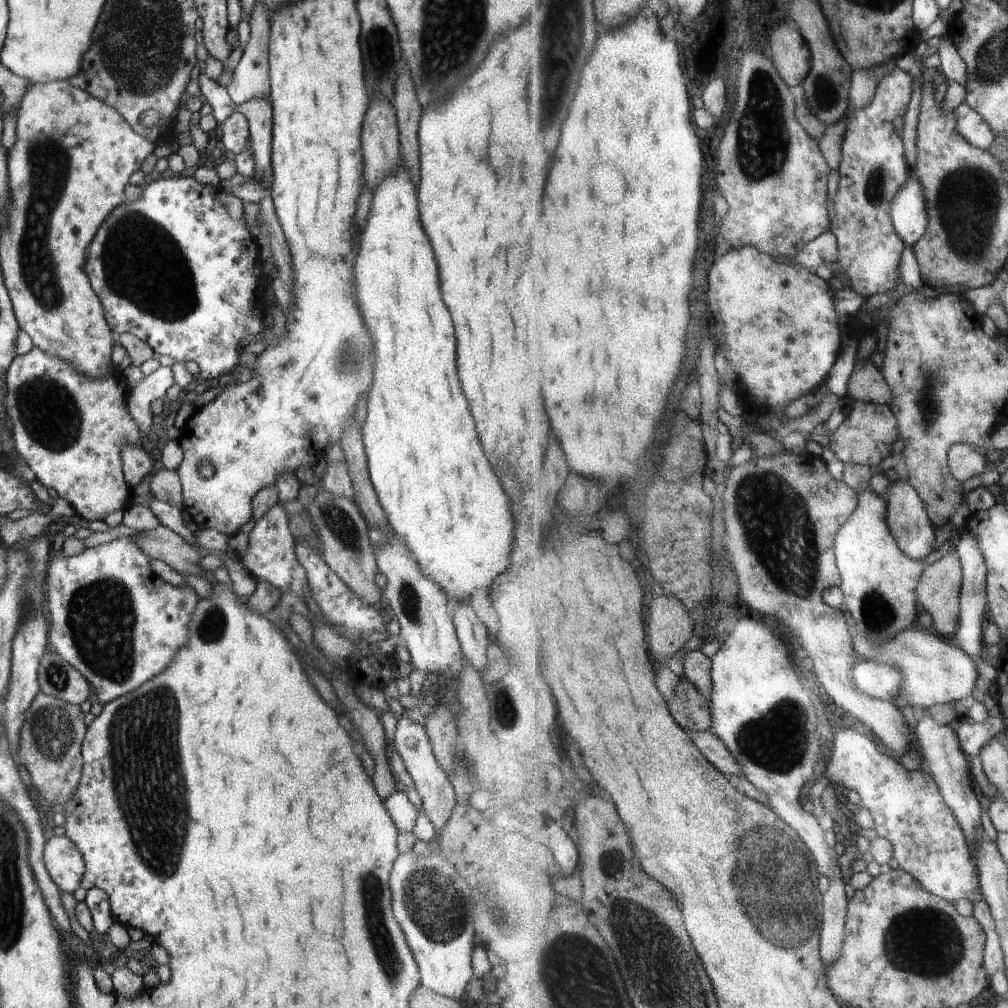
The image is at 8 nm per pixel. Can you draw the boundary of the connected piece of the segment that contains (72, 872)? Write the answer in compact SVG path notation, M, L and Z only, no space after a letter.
M65 835L52 836L45 842L43 862L50 879L62 893L73 894L81 887L85 863L76 844Z

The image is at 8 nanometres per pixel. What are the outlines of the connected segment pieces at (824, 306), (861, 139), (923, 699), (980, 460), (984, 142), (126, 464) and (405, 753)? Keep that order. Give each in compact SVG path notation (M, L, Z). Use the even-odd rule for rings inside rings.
M742 248L732 250L716 262L709 276L711 290L710 307L718 325L724 326L726 346L720 348L732 362L732 370L738 375L741 384L746 384L754 396L768 396L770 406L788 406L790 402L818 392L836 360L842 354L840 340L839 308L837 291L827 280L812 274L807 266L798 263L779 262L758 248Z
M897 67L890 75L882 78L872 104L849 116L849 129L844 141L843 161L840 166L841 182L834 200L837 215L831 230L839 238L842 266L852 278L850 287L865 298L880 292L890 294L902 280L900 268L907 244L896 228L892 216L892 204L894 204L894 198L900 194L900 190L904 190L904 186L912 178L904 142L906 115L910 110L915 91L912 84L914 84L912 74Z
M915 626L900 632L900 636L896 636L894 640L890 640L882 647L872 646L862 634L856 636L856 630L853 634L856 652L860 656L868 660L894 664L902 670L904 682L902 682L902 694L898 698L900 706L912 706L922 711L945 702L959 704L960 700L970 698L976 688L977 660L972 659L968 652L965 653L960 646L937 632Z
M970 443L956 444L951 450L949 464L952 474L962 482L982 475L986 471L987 457L976 452Z
M967 102L962 103L956 110L959 120L960 134L976 148L989 150L996 142L996 132L992 125Z
M132 442L122 443L120 448L120 459L123 465L123 474L126 483L133 490L142 480L148 478L152 471L153 463L150 454Z
M398 715L396 718L397 728L393 737L393 747L395 752L400 756L407 774L415 785L415 790L420 796L425 814L432 822L436 833L440 834L444 824L451 818L453 809L457 804L453 785L447 778L446 772L437 764L430 740L423 726L415 724L402 715Z

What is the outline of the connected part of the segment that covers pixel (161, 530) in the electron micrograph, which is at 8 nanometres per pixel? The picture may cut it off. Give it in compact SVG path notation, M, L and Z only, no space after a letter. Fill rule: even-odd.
M160 525L156 530L142 531L139 532L137 536L130 538L146 557L150 559L155 558L165 562L173 570L180 573L180 575L193 574L205 576L206 571L199 566L202 555L198 555L191 545L188 545L178 534L175 534L167 527Z

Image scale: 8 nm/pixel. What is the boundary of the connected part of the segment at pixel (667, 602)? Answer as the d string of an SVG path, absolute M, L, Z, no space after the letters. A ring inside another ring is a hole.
M660 596L652 604L650 640L660 660L682 650L694 636L695 622L690 614L684 602L675 596Z

